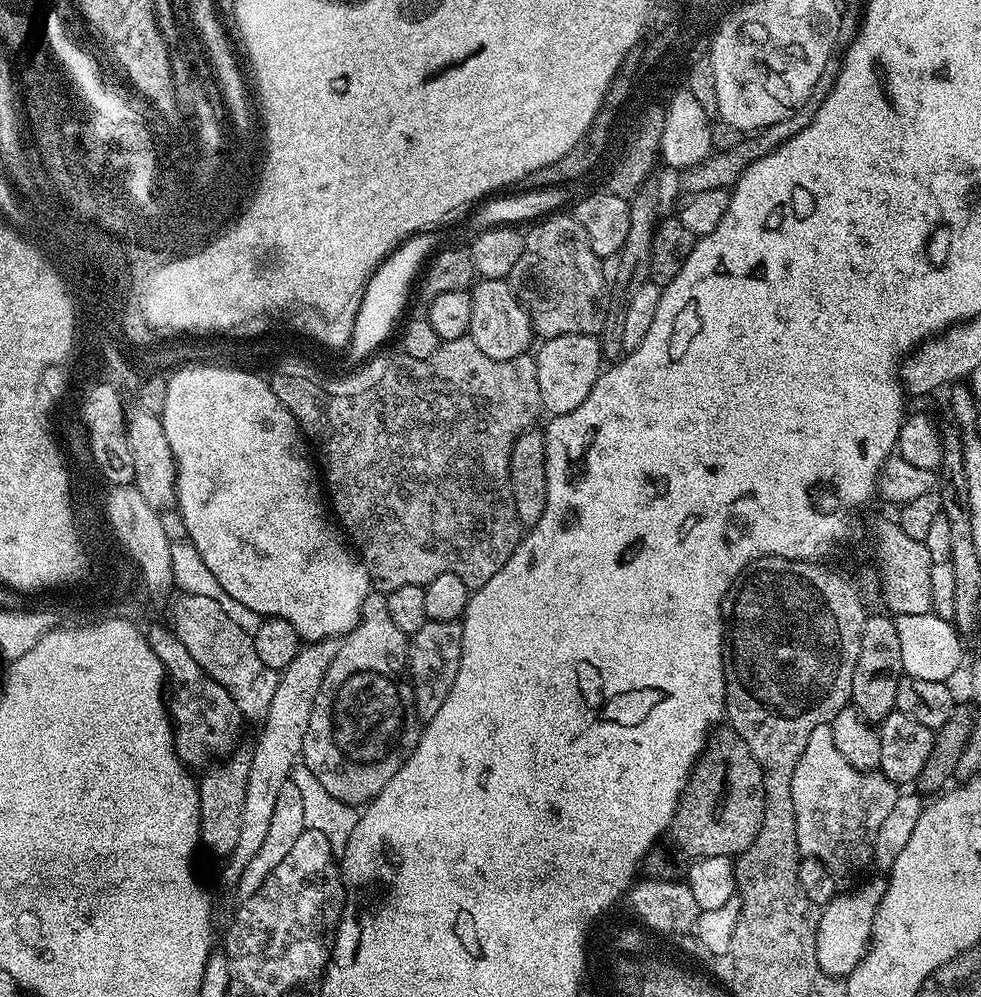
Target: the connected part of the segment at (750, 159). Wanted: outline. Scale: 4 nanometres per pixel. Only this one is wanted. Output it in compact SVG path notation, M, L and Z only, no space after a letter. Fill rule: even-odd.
M830 62L826 66L826 70L822 70L822 78L818 78L818 82L812 91L812 97L808 99L807 105L795 112L790 118L786 118L782 122L772 124L768 128L759 129L755 134L749 135L740 145L737 146L736 152L720 152L710 154L700 164L695 164L694 167L687 169L683 173L684 184L689 189L689 193L695 194L698 192L705 192L711 188L726 188L731 189L735 185L736 180L740 177L741 172L745 168L754 163L755 160L765 156L766 153L772 152L775 148L785 144L788 139L794 134L798 134L810 123L815 112L820 109L822 102L830 94L830 90L836 81L836 74L838 68L835 63ZM717 155L717 156L716 156Z

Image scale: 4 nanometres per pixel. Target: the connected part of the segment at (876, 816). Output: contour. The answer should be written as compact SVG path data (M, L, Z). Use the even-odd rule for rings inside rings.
M823 724L810 734L810 742L806 742L806 750L802 750L798 766L794 766L790 794L794 798L794 818L798 822L798 846L801 857L814 858L825 864L833 876L843 878L859 868L869 867L878 826L882 826L886 814L894 810L894 802L898 802L902 792L894 781L884 776L883 772L861 771L855 768L835 745L831 727Z

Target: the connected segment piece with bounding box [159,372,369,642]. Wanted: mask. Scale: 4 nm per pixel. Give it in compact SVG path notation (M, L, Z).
M226 372L224 374L186 374L185 377L177 377L171 384L170 390L166 390L166 406L159 415L160 425L164 427L166 434L166 442L170 442L170 450L172 457L176 460L176 508L185 524L185 534L187 539L198 550L198 554L202 558L202 562L206 566L206 570L210 570L210 574L214 574L214 578L222 586L222 590L230 597L238 602L242 602L242 606L246 606L250 610L254 610L261 618L269 616L277 616L286 622L290 622L290 626L294 626L294 630L299 634L301 641L311 642L313 640L331 640L333 638L343 638L347 636L350 630L354 630L354 626L360 620L360 611L362 610L362 602L366 602L369 592L366 590L366 570L360 568L360 564L356 564L356 560L352 560L352 556L348 556L348 552L344 552L344 544L340 544L340 536L336 536L336 531L332 529L332 524L324 517L324 508L320 508L320 499L318 499L318 490L316 489L316 480L312 480L312 468L308 468L308 460L304 460L303 449L300 448L300 439L296 436L296 427L290 419L290 410L279 401L278 397L272 393L269 387L264 384L259 385L257 381L251 380L249 377L239 376L237 373Z

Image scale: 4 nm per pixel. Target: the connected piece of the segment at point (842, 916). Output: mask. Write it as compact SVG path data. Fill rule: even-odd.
M887 879L868 880L857 892L838 894L829 904L823 905L818 926L818 966L826 977L846 978L853 972L870 947L872 919L888 889Z

